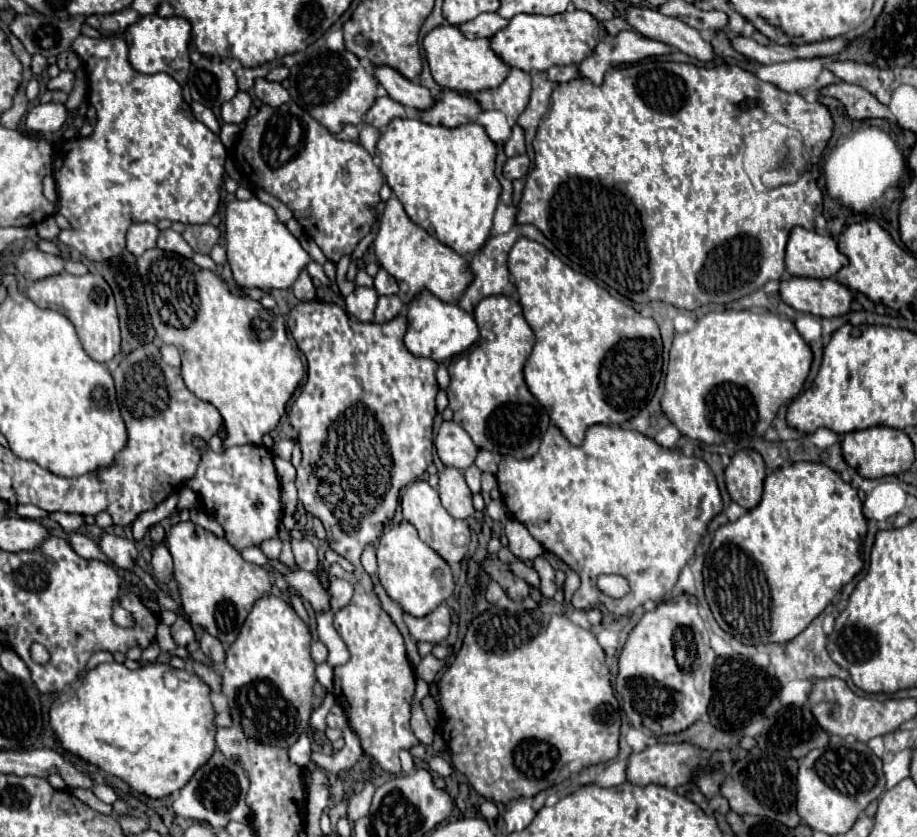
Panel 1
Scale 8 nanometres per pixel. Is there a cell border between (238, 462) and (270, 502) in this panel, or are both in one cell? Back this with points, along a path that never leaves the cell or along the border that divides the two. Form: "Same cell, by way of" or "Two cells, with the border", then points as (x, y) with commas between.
Same cell, by way of (255, 480)

